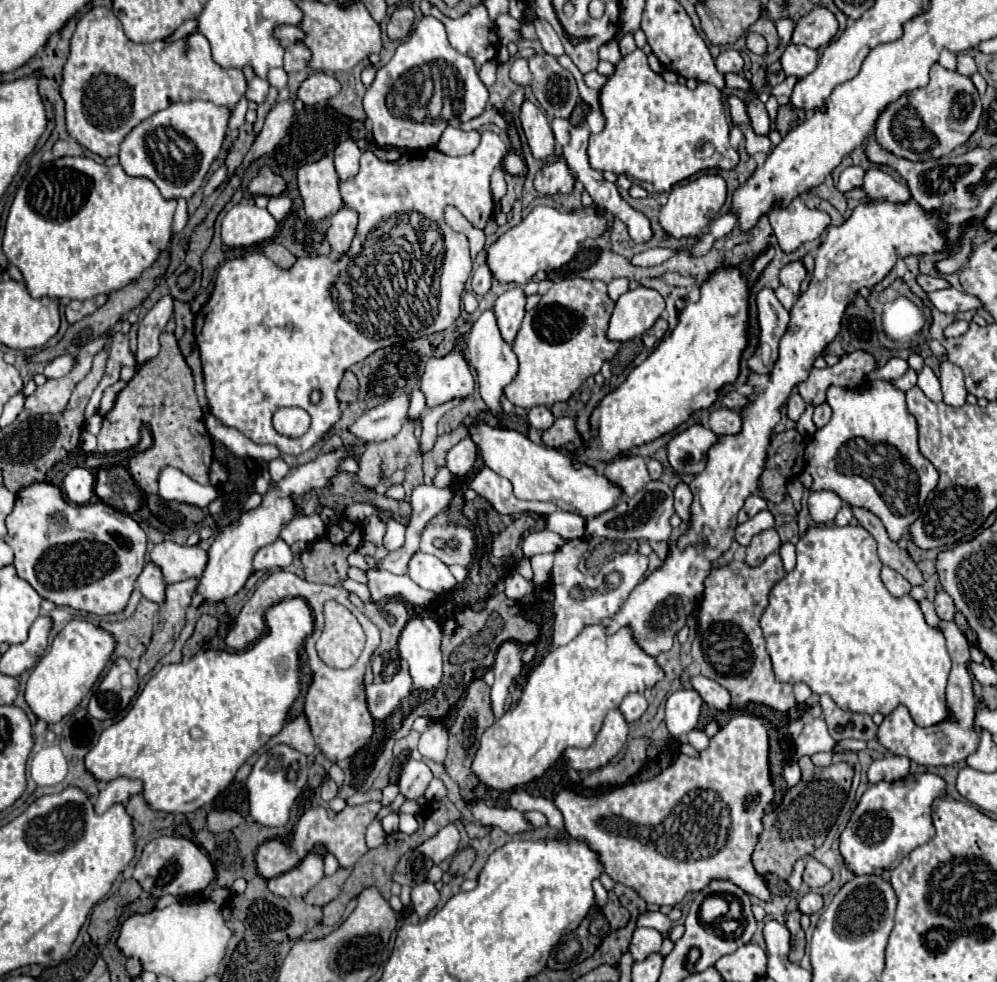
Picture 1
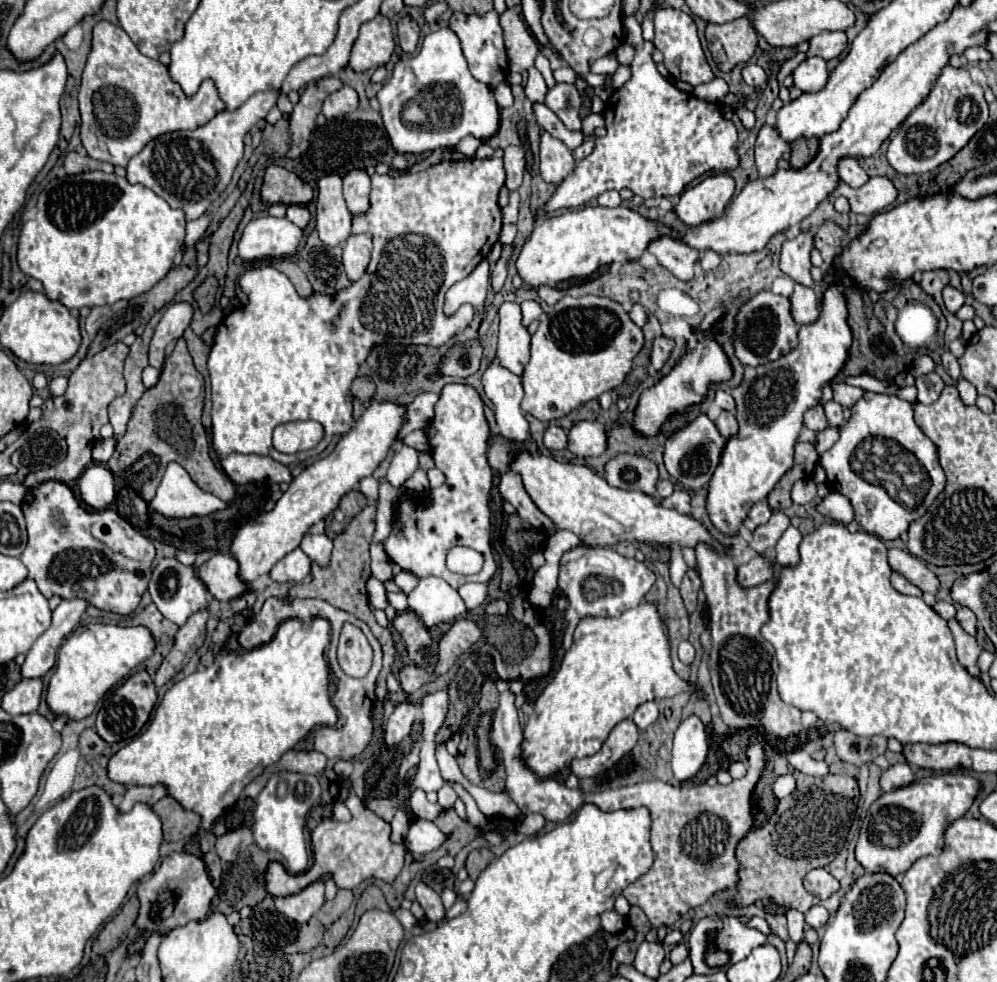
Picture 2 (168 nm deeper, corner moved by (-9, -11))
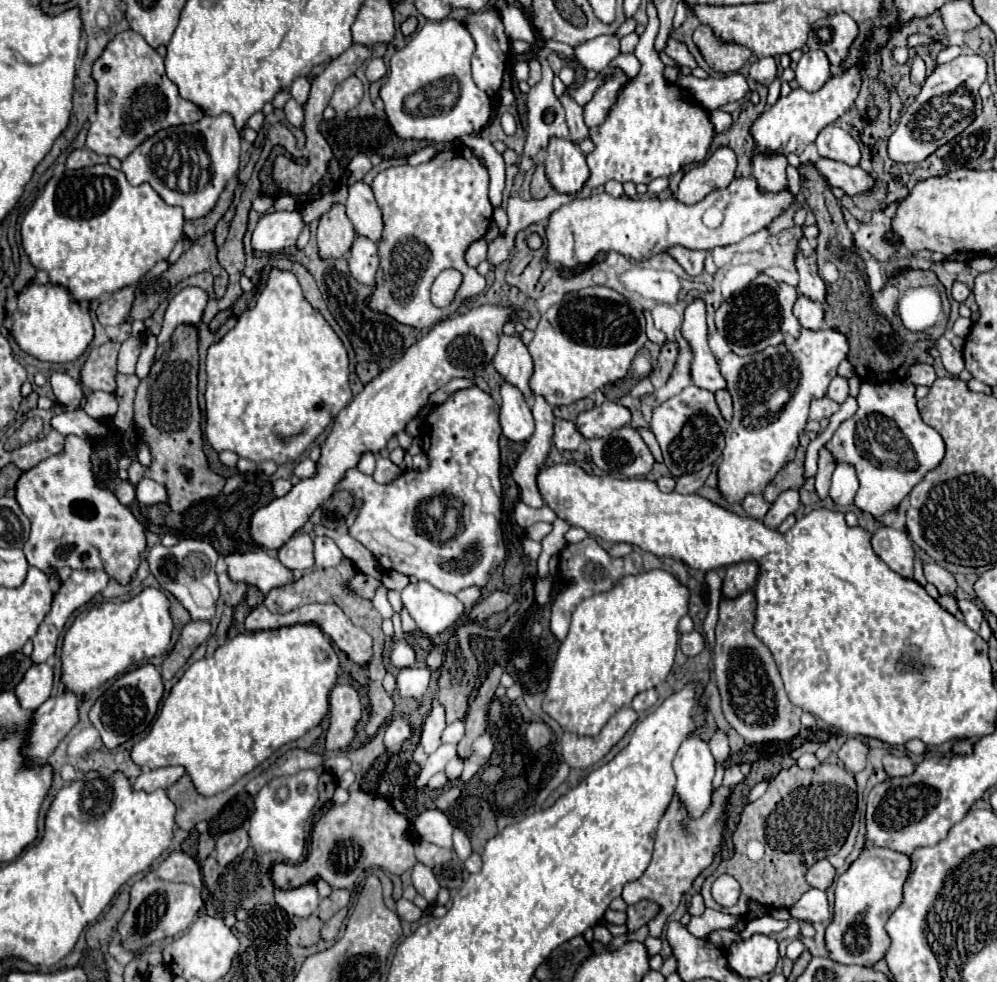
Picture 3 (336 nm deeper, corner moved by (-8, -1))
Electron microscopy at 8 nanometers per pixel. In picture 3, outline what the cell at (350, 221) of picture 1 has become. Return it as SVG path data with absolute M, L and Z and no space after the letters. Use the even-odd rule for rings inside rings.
M356 237L348 255L348 267L358 283L372 287L376 283L376 271L380 267L378 245L366 237Z

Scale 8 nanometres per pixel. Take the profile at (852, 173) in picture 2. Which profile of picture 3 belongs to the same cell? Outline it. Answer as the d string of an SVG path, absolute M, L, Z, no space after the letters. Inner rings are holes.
M836 123L824 127L816 137L816 147L822 157L842 161L846 165L858 165L860 163L860 147L854 141L854 137L838 127Z

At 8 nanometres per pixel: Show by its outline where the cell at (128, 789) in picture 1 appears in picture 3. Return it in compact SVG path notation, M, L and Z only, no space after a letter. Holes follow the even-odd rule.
M160 767L160 769L144 769L142 775L134 781L134 789L156 791L174 785L186 773L184 767Z

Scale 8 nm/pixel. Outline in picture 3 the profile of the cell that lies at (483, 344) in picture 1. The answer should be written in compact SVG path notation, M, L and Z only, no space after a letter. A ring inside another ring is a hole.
M506 381L502 383L500 393L502 393L500 425L502 425L504 437L520 443L528 441L534 433L534 419L528 403L524 401L522 393L514 385L508 385Z

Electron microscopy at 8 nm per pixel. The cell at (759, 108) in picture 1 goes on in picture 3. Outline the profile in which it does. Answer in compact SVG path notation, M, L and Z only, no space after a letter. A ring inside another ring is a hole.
M756 153L752 163L752 177L758 183L758 189L762 193L784 191L788 187L786 167L786 157L764 157L762 153Z

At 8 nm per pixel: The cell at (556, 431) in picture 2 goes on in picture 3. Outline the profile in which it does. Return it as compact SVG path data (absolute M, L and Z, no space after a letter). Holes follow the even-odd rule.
M558 419L554 425L554 445L558 451L576 451L584 443L584 435L576 429L574 421Z

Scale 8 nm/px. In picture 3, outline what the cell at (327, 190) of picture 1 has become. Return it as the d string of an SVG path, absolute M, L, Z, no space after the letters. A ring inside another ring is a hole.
M334 205L322 215L318 225L318 253L320 259L342 259L352 249L356 231L346 217L344 205Z

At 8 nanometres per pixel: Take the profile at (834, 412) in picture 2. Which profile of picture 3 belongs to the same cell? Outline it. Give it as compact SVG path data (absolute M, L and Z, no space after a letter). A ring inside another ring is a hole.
M836 375L828 387L828 397L834 399L836 403L844 403L844 399L848 397L848 379L846 377L840 377Z

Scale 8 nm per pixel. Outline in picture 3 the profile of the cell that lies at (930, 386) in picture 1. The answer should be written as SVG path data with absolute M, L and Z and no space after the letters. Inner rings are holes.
M916 363L912 365L912 369L908 371L908 379L914 383L914 385L932 385L936 381L936 373L934 373L934 367L932 365L924 365L924 363Z

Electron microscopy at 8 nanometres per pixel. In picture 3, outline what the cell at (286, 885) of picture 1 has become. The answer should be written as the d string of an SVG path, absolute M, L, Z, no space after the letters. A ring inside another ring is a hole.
M314 883L290 889L290 891L282 891L276 889L276 903L288 913L288 915L296 915L296 917L308 917L312 913L316 913L320 897L316 891Z

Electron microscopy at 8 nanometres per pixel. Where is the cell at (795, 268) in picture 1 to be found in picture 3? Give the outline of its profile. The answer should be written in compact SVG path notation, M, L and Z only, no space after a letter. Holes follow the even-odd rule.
M800 295L798 301L794 303L794 315L802 327L812 329L812 331L822 329L824 309L820 309L820 305L816 305L814 301L808 301L804 295Z

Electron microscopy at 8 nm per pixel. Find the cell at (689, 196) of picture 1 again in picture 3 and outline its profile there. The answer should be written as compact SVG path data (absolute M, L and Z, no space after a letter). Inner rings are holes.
M718 147L706 161L690 167L676 191L676 199L694 205L704 199L710 191L728 187L734 179L736 155L730 147Z

